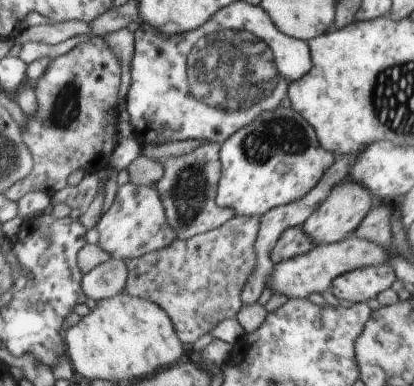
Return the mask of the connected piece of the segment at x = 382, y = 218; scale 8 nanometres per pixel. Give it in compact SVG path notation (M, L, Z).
M379 201L377 207L371 209L369 215L365 215L361 220L359 227L353 232L353 235L357 238L367 239L371 243L379 243L387 251L394 249L391 244L390 217L392 212L393 209Z

